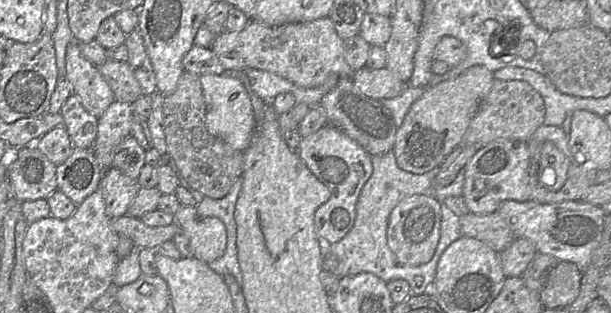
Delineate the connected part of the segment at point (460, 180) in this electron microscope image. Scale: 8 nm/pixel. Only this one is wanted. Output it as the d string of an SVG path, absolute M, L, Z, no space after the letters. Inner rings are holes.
M394 151L384 155L371 156L373 172L363 186L356 205L356 218L351 230L339 241L330 245L331 252L337 257L339 265L336 269L338 278L354 276L359 273L372 273L389 282L394 279L406 280L412 295L430 294L436 277L438 261L446 248L454 241L464 236L461 231L459 217L444 203L448 197L461 196L463 192L465 173L462 169L455 180L448 186L433 189L433 181L439 173L436 167L424 174L413 174L402 170L396 161ZM420 194L435 197L441 204L440 239L432 259L423 265L410 266L400 264L387 244L387 226L389 216L396 205L404 198Z

